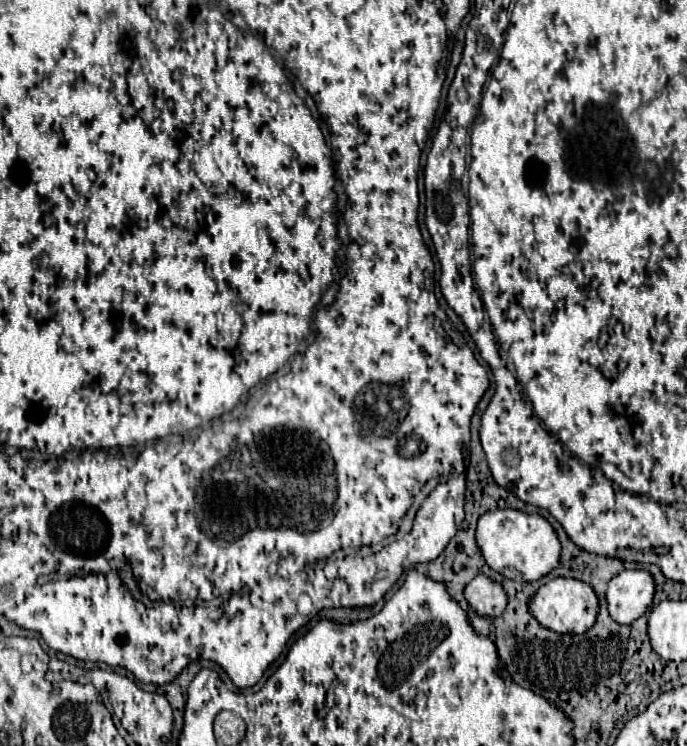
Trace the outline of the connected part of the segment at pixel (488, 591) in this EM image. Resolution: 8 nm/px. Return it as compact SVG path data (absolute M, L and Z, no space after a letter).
M485 574L473 578L465 588L465 598L479 616L499 616L507 606L505 588Z

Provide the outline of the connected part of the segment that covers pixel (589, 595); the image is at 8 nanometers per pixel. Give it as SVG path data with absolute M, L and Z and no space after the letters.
M553 578L551 582L543 584L539 592L533 596L529 610L549 630L555 630L559 634L583 634L597 620L599 598L587 582L575 578Z

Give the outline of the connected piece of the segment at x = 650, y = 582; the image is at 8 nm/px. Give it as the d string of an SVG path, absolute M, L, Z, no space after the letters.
M623 570L607 588L607 608L619 624L631 624L643 616L655 594L655 580L647 570Z

